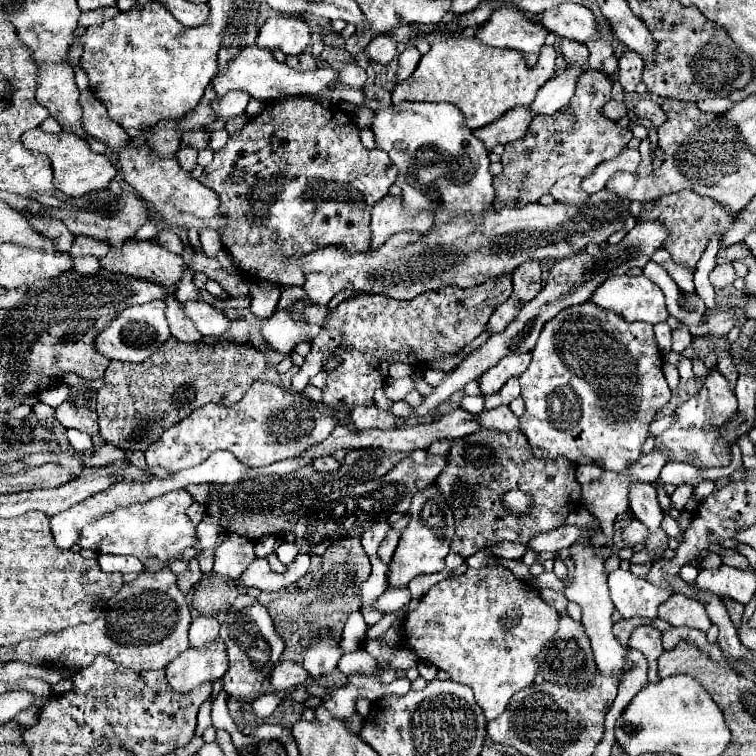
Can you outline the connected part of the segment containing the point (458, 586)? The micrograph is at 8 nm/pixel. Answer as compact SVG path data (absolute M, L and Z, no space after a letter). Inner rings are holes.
M492 565L484 569L466 569L462 575L454 575L452 579L444 579L434 585L408 613L403 628L404 641L394 645L382 645L382 641L378 639L368 639L364 643L364 649L372 657L376 657L378 663L388 663L396 655L396 649L406 647L416 651L422 661L428 661L438 669L446 671L452 681L468 685L474 691L476 701L482 707L486 719L496 719L506 709L506 703L516 691L534 683L534 677L538 673L536 655L556 633L558 611L544 603L540 593L532 585L516 579L512 571L502 565Z

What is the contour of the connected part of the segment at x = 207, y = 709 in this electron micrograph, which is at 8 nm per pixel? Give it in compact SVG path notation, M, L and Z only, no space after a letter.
M208 699L201 705L197 716L195 736L201 737L205 729L212 725L211 710L213 701L214 700Z

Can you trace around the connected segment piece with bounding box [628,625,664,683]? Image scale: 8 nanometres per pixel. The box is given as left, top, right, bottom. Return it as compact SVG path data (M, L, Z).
M638 625L630 633L628 647L638 649L638 651L644 653L644 657L648 659L648 679L656 683L656 679L658 679L656 659L664 651L662 649L662 633L654 627L650 627L650 625Z

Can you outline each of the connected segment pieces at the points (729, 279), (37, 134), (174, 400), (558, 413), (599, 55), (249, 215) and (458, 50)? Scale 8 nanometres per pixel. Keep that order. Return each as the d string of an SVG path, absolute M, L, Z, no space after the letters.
M722 263L722 265L716 265L714 271L710 273L710 281L714 285L714 289L726 289L734 283L736 279L736 271L732 267L732 263Z
M36 127L22 135L22 143L26 149L44 153L50 159L52 171L54 171L54 185L58 191L66 193L68 197L80 197L94 189L106 189L110 179L116 175L116 167L110 163L110 159L106 155L94 153L88 147L88 143L84 139L76 137L74 133L68 133L68 131L46 133L40 127Z
M170 337L150 359L142 363L110 361L96 405L100 435L114 447L146 451L148 445L158 441L166 429L186 419L186 415L206 403L236 405L264 369L266 357L252 345L206 345L202 341L182 343L176 337Z
M582 303L550 319L530 353L532 361L518 381L526 403L520 425L534 455L538 459L566 457L574 465L598 465L618 475L626 473L640 459L648 427L656 413L670 401L670 387L662 373L662 355L652 325L628 323L614 311L606 311L594 303Z
M600 39L600 41L594 41L594 43L586 43L586 47L590 49L590 69L604 73L602 63L604 63L606 57L612 55L610 43L606 43L606 39Z
M286 95L274 103L268 103L264 107L264 111L250 119L244 129L236 135L232 135L228 139L228 143L214 153L214 159L208 167L204 167L204 173L200 175L200 183L208 189L214 189L218 193L218 197L222 199L222 211L226 211L226 215L230 215L230 235L226 235L226 239L222 241L224 243L224 249L228 253L232 253L232 257L238 261L238 265L242 267L242 273L252 279L252 281L272 281L276 285L302 285L304 283L304 275L302 271L298 271L298 265L286 265L284 263L284 257L288 259L294 259L298 255L304 255L304 253L310 253L318 247L328 247L328 245L334 245L334 247L344 247L348 251L366 251L370 247L370 211L374 207L376 201L380 201L384 195L388 195L388 189L390 185L396 181L396 175L398 175L398 169L390 163L390 157L384 153L384 151L378 151L378 149L366 149L360 141L360 129L358 125L354 123L354 117L350 117L350 113L342 111L338 105L330 105L330 107L324 107L322 103L318 103L314 99L314 95Z
M444 35L440 41L432 43L430 51L420 59L410 79L394 87L392 103L446 101L462 111L466 127L478 129L496 121L514 107L528 107L534 101L536 91L552 79L554 61L556 51L552 45L544 45L540 49L538 63L528 67L520 51L486 47L474 37L454 39L452 35Z

